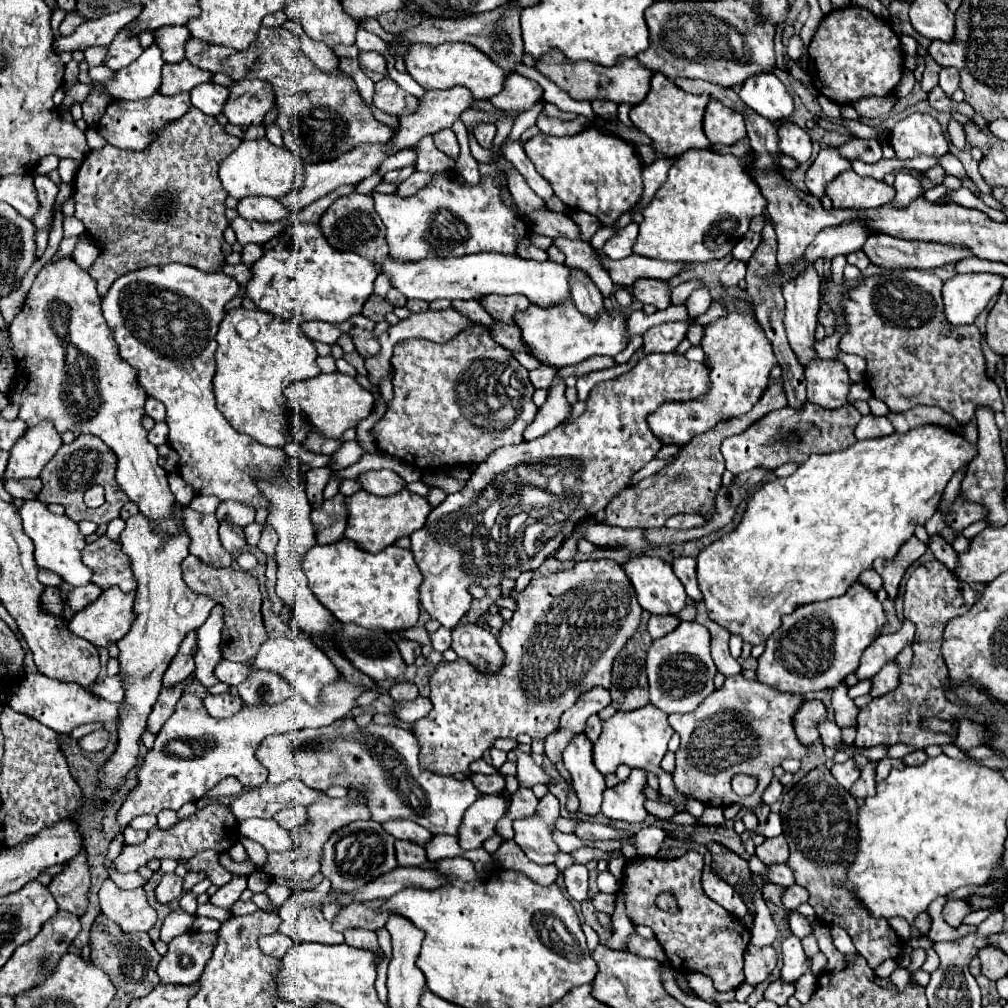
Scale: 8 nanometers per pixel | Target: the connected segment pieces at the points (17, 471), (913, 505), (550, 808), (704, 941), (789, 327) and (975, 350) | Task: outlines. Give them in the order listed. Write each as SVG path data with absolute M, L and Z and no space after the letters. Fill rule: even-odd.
M48 419L36 427L30 427L24 437L16 441L16 447L12 447L4 479L38 477L44 465L56 455L60 445L60 433L52 423L48 423Z
M920 425L904 435L894 433L888 437L878 437L878 439L866 439L866 441L858 441L852 447L848 447L846 451L838 451L838 453L828 453L828 455L810 455L810 459L806 463L802 463L790 477L784 479L774 479L770 483L764 483L760 489L754 491L754 495L748 499L746 503L746 511L742 515L742 521L738 523L738 527L720 537L718 541L710 543L706 549L700 551L700 555L696 557L696 575L698 575L698 587L704 595L704 605L708 611L708 617L712 621L716 621L718 625L726 627L730 631L730 635L740 635L744 643L750 645L760 645L764 643L778 627L784 615L790 615L796 607L806 605L806 603L814 603L814 601L826 601L832 597L840 597L846 593L846 589L858 581L858 575L864 569L872 569L874 559L882 557L882 559L894 559L896 551L900 549L900 545L904 541L908 541L914 535L914 527L916 525L924 525L926 519L930 519L936 513L938 501L942 497L942 491L946 487L946 483L950 481L950 477L966 463L970 463L970 459L976 455L976 445L970 445L962 435L946 431L938 425Z
M548 793L536 807L536 813L532 817L526 817L526 819L516 819L514 821L514 841L516 845L526 853L526 857L538 865L552 865L556 863L556 855L560 853L558 845L554 843L552 839L552 831L554 831L554 823L558 819L558 799Z
M688 851L678 859L648 859L638 857L624 869L622 889L626 893L626 911L634 925L648 925L658 943L662 945L672 967L680 967L676 971L688 973L704 973L714 981L718 991L736 991L744 983L744 951L750 943L750 929L724 907L714 903L702 891L702 867L704 857L696 851ZM670 891L676 897L680 907L678 913L660 911L654 905L658 893Z
M808 267L800 277L792 279L790 283L784 285L782 289L784 299L786 299L786 317L784 317L784 325L786 325L786 333L788 333L788 343L792 347L792 351L796 353L798 361L802 367L808 367L806 363L812 363L812 359L818 359L816 351L814 351L814 331L816 331L816 313L820 307L820 277L816 273L814 267Z
M874 269L862 273L862 281L848 289L842 297L842 315L848 331L840 339L840 351L858 355L866 361L866 385L872 387L876 399L884 401L890 411L908 411L916 405L938 405L954 415L962 425L970 423L978 405L1002 411L1002 401L994 379L986 377L986 359L980 349L980 331L976 325L950 329L942 313L942 281L928 271L900 271L900 269Z

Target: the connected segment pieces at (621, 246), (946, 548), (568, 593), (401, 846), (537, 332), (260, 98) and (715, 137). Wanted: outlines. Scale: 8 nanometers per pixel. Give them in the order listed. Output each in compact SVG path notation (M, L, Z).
M628 223L624 229L618 229L602 247L602 251L610 257L610 259L624 259L628 255L632 255L632 245L636 241L638 235L638 225L636 223Z
M938 533L930 535L928 547L930 547L930 551L934 553L934 557L936 557L938 561L942 561L950 571L956 567L956 551L952 549L952 545L950 545L948 541L942 539L942 535L938 535Z
M610 559L580 561L572 569L532 579L524 591L512 589L510 599L514 599L516 611L512 619L502 625L498 635L500 649L506 655L498 673L482 673L466 659L456 659L454 663L440 661L430 677L428 697L432 711L414 723L414 735L422 745L420 765L436 775L470 775L468 765L480 759L500 737L526 733L532 739L544 739L556 731L560 715L572 707L584 691L592 687L610 689L612 661L636 633L642 613L630 579L622 567Z
M396 841L396 859L402 867L416 867L426 863L426 851L424 847L416 847L416 843L408 841Z
M572 299L548 309L530 305L526 311L516 311L516 325L520 327L520 337L524 339L524 345L528 347L530 355L542 365L550 365L556 369L586 361L594 355L614 357L628 343L626 315L622 311L614 311L612 317L604 311L596 321L590 321L580 311L576 311Z
M260 79L236 81L228 91L228 103L224 103L222 113L232 125L260 125L274 105L274 89Z
M710 99L704 115L704 133L714 145L732 145L746 137L744 117L730 107Z

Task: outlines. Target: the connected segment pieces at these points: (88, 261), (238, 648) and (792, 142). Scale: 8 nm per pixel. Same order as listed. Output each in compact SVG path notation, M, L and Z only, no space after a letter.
M79 241L72 253L73 260L87 270L100 254L100 248L90 241Z
M188 555L182 561L182 577L184 577L184 583L192 591L214 597L216 605L220 605L224 609L224 627L222 627L222 643L220 643L222 659L246 661L246 659L256 657L262 643L268 639L266 629L262 625L262 615L260 615L262 595L258 591L256 579L252 575L248 575L244 571L236 571L232 567L228 567L228 569L210 567L194 555Z
M784 123L778 129L778 135L780 135L780 153L796 159L798 165L810 159L812 141L804 129L800 129L794 123Z

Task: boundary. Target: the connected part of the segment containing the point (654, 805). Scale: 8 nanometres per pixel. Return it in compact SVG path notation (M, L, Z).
M646 799L646 811L658 819L668 819L672 817L676 811L672 805L666 805L666 803L658 803L658 801L652 801L652 799Z

